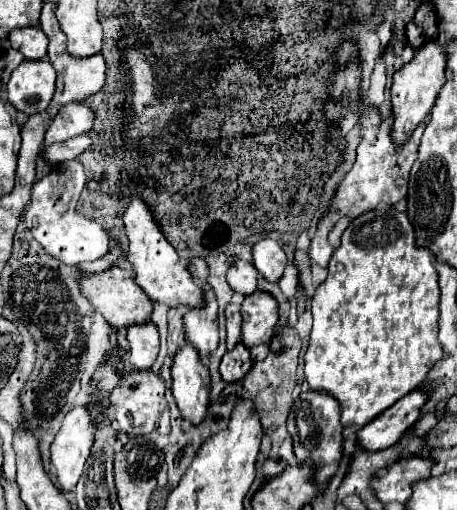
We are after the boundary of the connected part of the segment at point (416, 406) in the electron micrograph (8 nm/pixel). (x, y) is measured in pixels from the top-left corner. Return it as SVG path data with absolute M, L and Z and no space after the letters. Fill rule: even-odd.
M424 388L412 390L358 432L358 444L366 450L384 450L400 440L400 436L420 418L422 406L428 402Z

